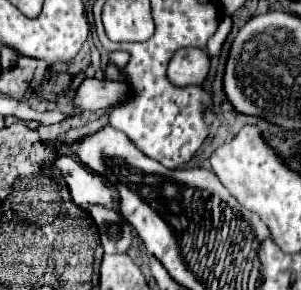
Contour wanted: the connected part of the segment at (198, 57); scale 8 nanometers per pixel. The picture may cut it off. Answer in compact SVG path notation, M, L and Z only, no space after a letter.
M196 47L180 49L170 59L168 79L178 87L200 85L208 75L208 67L210 67L208 55L202 49L196 49Z

